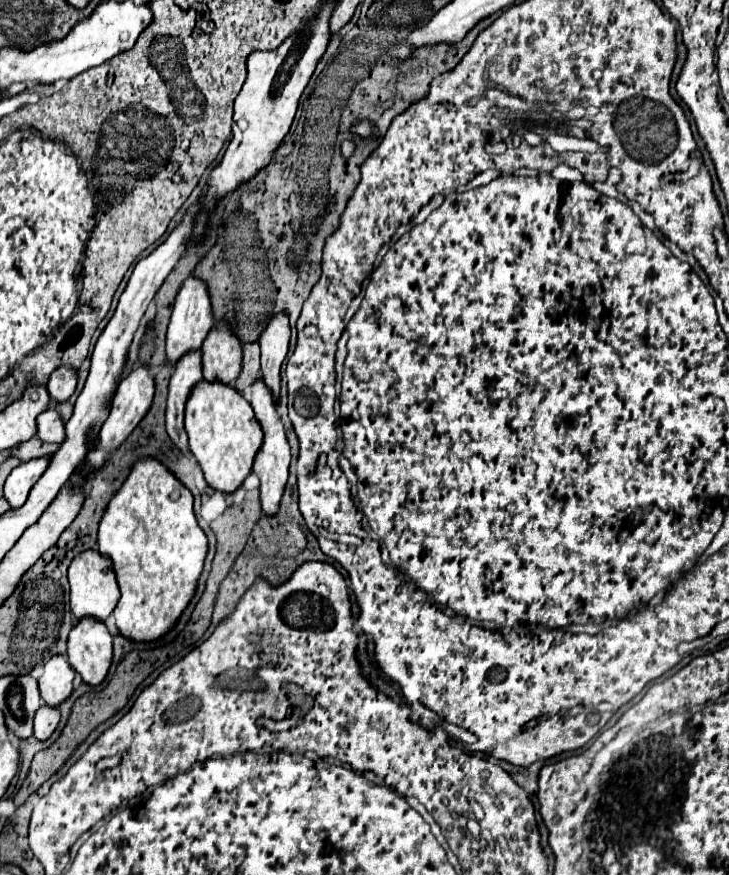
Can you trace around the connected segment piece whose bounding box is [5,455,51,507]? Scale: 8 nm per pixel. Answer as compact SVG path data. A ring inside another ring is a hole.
M51 455L29 459L9 473L5 481L5 499L9 501L11 507L21 507L27 501L31 487L39 481L39 477L49 467L49 463L51 463Z

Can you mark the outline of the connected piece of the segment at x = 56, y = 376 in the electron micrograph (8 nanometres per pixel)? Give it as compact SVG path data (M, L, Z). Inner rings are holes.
M67 365L59 367L49 379L49 397L51 397L51 401L53 403L67 401L75 393L75 385L77 385L75 369L71 369Z

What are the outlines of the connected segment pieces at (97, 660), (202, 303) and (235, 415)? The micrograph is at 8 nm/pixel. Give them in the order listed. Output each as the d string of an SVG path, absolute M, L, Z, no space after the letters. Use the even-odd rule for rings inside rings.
M83 617L69 633L67 659L71 667L89 685L99 685L111 665L113 637L105 623L95 617Z
M191 273L183 281L183 285L175 297L173 315L171 315L171 323L167 329L167 361L171 361L175 365L175 361L185 351L199 349L211 327L213 327L213 309L211 309L211 295L207 291L207 283Z
M201 379L185 405L185 431L189 435L189 449L197 457L205 481L225 493L239 489L251 471L259 443L263 443L263 431L251 403L231 385L217 379Z

